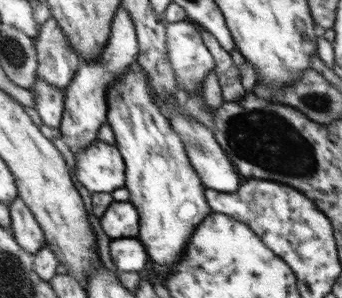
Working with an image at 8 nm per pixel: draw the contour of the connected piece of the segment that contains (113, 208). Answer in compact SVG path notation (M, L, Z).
M113 201L100 218L101 228L110 239L137 237L139 221L139 213L130 202Z

